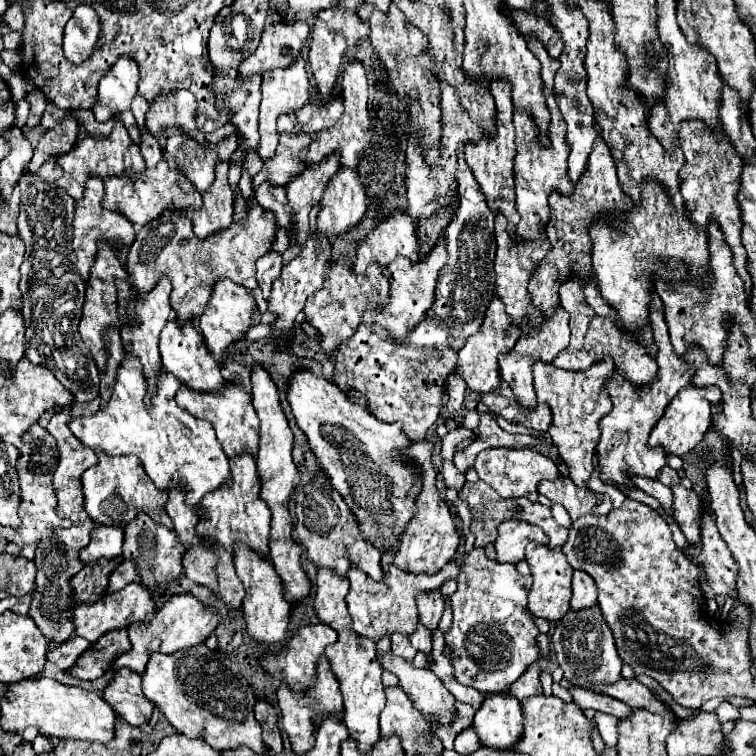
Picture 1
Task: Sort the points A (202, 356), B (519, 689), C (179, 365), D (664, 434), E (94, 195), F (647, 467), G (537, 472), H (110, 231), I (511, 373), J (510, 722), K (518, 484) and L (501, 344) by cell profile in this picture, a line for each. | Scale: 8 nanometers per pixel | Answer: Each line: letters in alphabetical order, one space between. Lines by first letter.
A C
B
D
E H
F
G K
I
J
L

